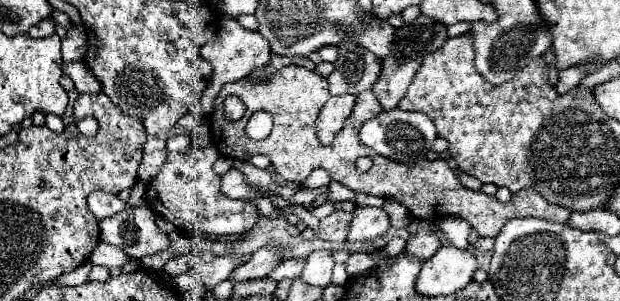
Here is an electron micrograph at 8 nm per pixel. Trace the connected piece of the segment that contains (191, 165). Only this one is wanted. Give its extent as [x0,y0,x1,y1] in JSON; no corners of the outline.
[145,148,259,234]

